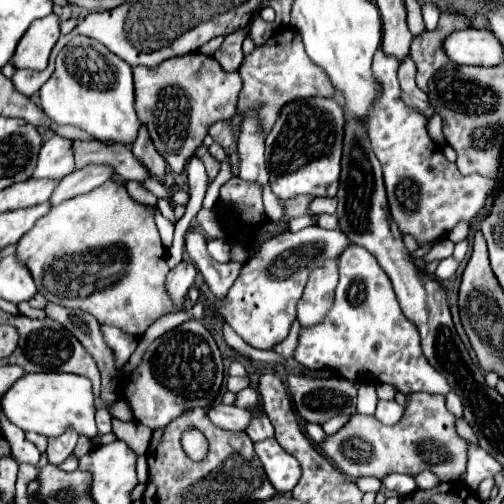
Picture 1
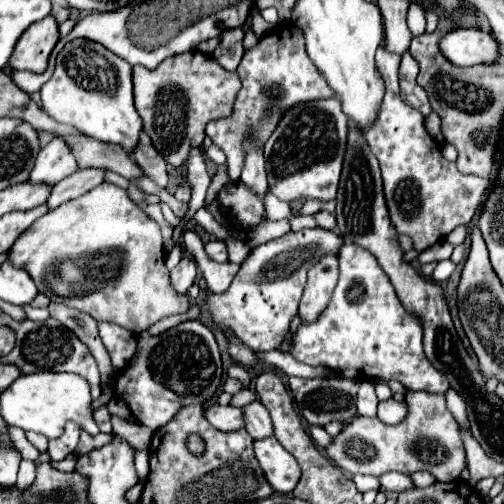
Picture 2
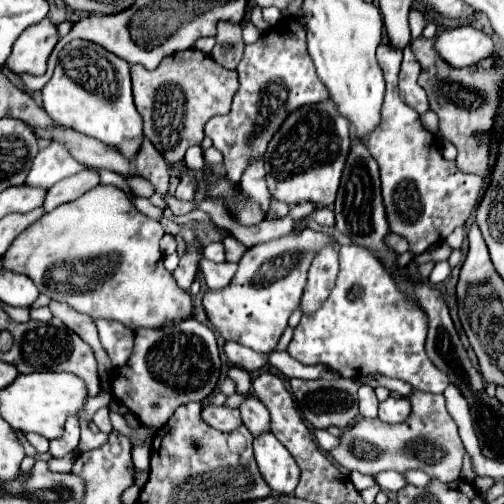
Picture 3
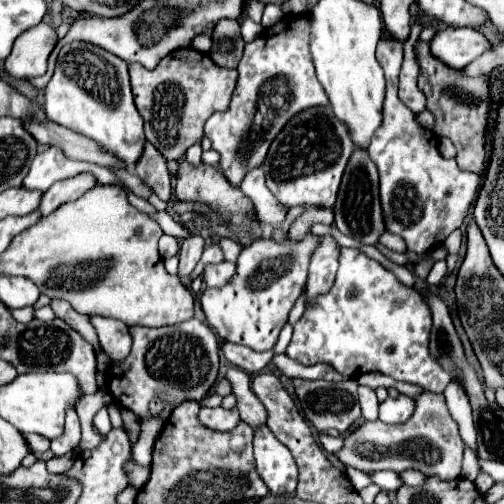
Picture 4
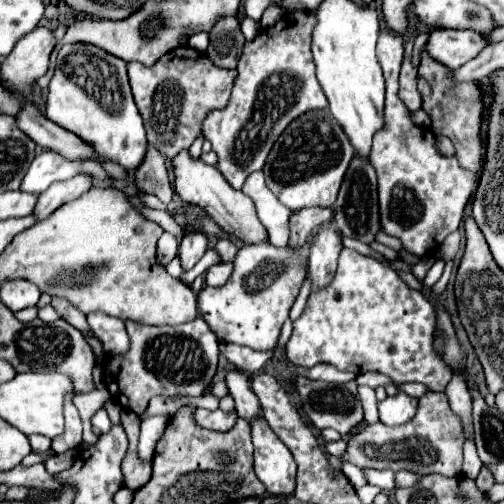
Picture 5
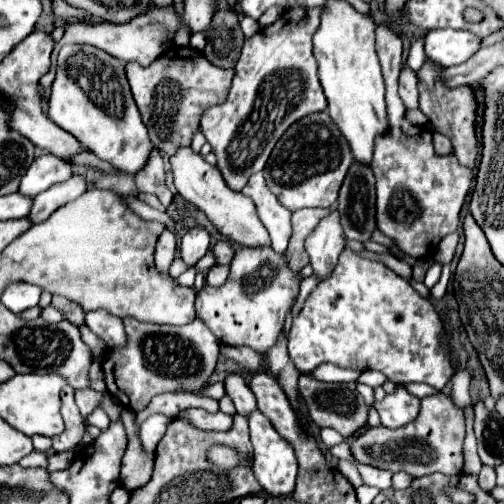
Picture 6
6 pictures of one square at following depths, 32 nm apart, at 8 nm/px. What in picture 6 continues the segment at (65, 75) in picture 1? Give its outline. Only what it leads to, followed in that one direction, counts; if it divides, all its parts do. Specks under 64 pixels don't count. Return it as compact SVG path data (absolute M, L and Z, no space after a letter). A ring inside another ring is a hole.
M86 44L62 46L58 54L56 78L50 86L48 118L66 132L74 134L80 144L120 168L126 174L136 174L148 160L152 144L146 126L134 104L124 62Z

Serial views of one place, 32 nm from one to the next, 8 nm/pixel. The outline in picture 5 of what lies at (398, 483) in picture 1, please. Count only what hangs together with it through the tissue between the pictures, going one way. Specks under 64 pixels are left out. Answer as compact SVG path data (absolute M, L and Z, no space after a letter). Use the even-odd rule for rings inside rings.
M362 470L368 484L374 484L382 490L396 490L396 480L394 480L394 472L392 470Z

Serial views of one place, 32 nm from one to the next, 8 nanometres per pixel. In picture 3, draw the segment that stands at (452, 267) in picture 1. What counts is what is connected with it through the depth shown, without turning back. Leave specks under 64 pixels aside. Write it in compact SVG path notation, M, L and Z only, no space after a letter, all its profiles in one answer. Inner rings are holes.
M448 260L438 262L438 264L434 266L432 274L430 274L430 282L432 282L432 284L440 284L440 282L444 282L444 280L450 276L450 272L452 272L452 266L448 264Z

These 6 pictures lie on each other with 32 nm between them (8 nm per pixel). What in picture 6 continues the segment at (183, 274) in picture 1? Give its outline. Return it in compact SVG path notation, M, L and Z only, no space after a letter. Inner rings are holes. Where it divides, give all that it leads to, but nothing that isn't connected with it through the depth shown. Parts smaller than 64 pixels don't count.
M202 226L190 228L186 230L180 242L180 258L184 260L186 266L194 266L208 252L208 246L210 246L210 234Z

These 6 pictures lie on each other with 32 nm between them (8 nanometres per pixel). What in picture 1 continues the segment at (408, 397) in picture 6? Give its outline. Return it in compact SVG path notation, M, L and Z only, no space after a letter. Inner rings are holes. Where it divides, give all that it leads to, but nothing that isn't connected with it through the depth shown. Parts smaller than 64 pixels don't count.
M378 400L378 406L376 406L376 420L382 422L382 424L396 424L396 420L400 420L404 408L398 406L394 400L392 402L386 402L386 400Z

